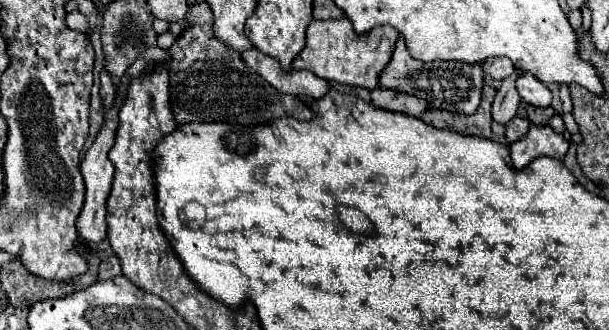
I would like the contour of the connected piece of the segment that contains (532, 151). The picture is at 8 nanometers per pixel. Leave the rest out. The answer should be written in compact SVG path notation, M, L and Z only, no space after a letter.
M531 125L527 135L515 141L511 147L511 161L515 169L523 169L533 159L547 155L553 159L563 159L569 143L563 135L555 133L549 125Z

